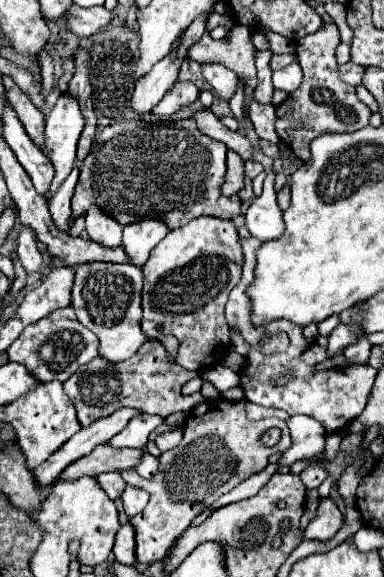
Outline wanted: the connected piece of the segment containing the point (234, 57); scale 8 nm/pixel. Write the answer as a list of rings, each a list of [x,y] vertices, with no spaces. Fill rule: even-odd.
[[[234,24],[230,32],[230,42],[212,40],[206,32],[194,46],[188,48],[188,58],[196,62],[220,62],[230,70],[238,72],[250,88],[256,88],[256,66],[254,66],[256,48],[250,40],[250,28]]]

